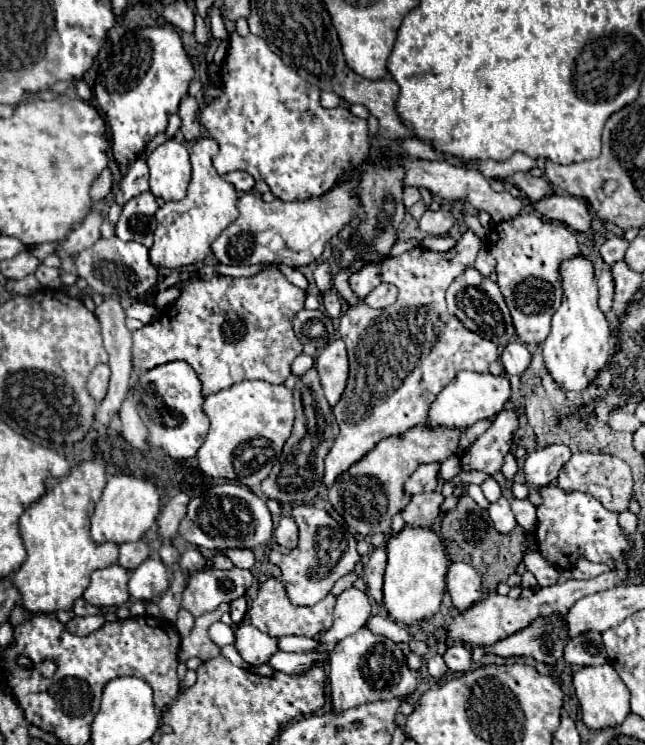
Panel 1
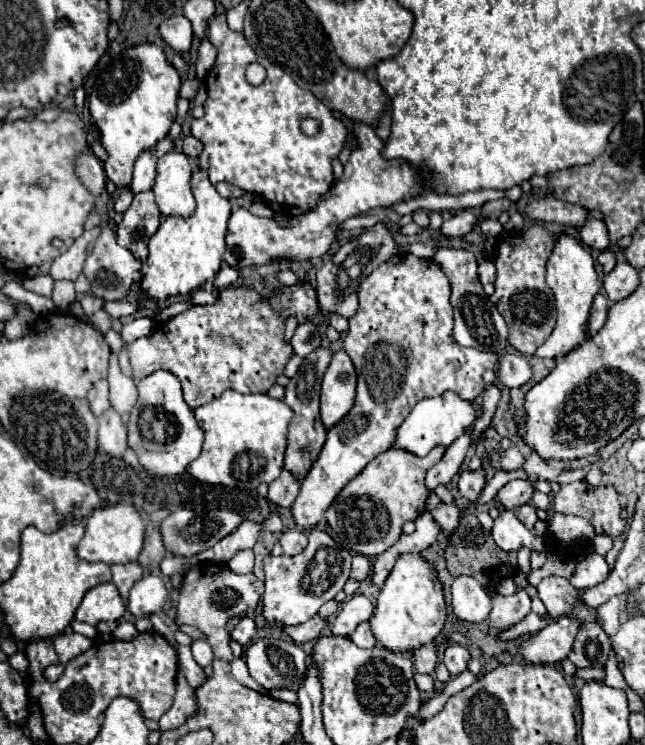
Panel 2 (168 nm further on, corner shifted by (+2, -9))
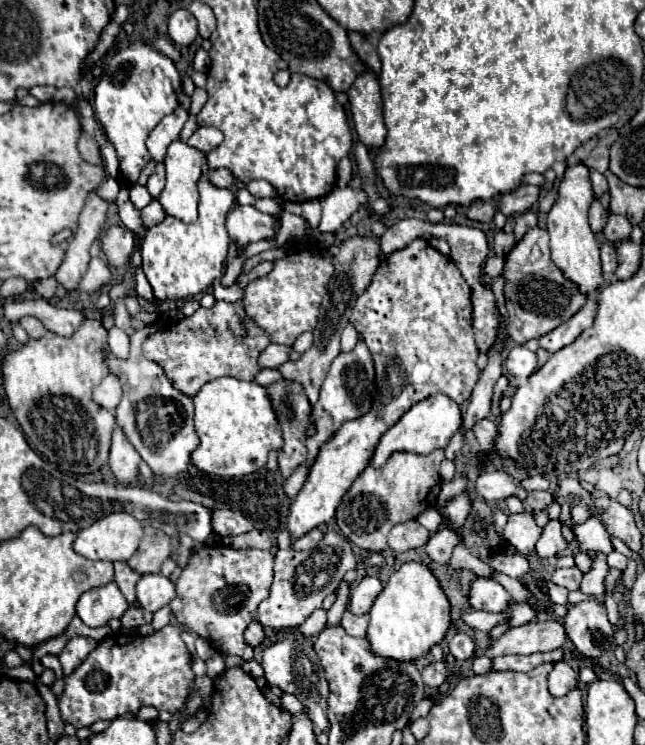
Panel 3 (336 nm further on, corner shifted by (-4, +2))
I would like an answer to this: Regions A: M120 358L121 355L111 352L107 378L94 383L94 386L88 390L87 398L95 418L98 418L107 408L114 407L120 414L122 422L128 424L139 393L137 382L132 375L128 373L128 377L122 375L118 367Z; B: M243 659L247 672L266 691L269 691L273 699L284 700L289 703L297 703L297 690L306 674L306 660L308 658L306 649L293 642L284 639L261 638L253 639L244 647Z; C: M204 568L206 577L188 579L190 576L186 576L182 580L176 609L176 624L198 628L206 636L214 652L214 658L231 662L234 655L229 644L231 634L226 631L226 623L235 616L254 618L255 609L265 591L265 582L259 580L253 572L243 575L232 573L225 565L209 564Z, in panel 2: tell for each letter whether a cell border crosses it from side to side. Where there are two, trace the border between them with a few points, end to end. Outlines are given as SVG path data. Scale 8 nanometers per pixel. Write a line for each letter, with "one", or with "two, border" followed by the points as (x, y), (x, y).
A: two, border (107, 378), (108, 397), (111, 406)
B: two, border (269, 691), (282, 685), (296, 692)
C: one

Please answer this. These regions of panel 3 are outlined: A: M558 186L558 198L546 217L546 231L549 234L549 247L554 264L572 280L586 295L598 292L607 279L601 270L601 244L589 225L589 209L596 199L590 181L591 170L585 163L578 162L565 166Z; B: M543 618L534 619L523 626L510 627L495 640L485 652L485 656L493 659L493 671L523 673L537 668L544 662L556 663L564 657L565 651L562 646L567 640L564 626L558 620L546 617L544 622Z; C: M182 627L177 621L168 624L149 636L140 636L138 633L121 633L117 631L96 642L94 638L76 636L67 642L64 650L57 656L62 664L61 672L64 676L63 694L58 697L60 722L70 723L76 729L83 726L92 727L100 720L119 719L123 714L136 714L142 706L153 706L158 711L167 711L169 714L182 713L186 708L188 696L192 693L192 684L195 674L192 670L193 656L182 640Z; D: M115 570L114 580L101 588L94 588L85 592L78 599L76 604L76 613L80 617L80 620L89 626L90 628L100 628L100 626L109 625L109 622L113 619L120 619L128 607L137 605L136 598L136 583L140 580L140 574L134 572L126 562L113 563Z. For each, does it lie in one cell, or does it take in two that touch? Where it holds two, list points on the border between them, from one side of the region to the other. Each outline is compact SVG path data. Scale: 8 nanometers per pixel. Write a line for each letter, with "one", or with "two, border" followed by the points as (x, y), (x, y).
A: one
B: two, border (561, 648), (545, 652), (527, 653), (525, 655), (510, 653), (492, 658)
C: two, border (99, 642), (75, 669), (64, 677)
D: two, border (113, 581), (121, 593), (129, 605)

